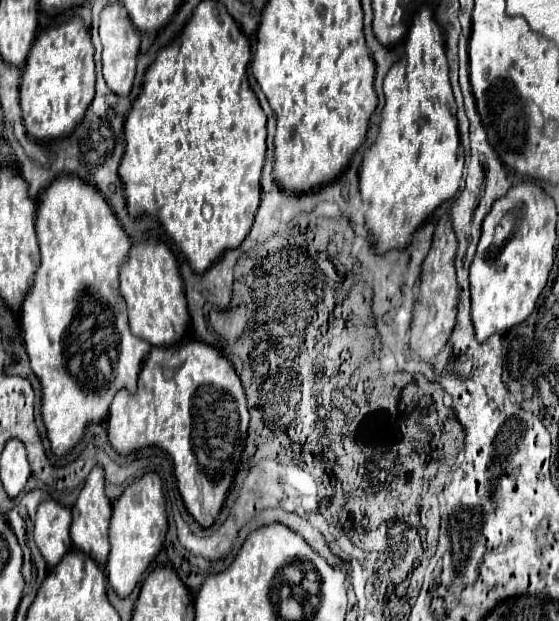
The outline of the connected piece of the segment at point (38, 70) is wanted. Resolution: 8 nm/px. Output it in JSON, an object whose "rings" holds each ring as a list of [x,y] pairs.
{"rings":[[[81,17],[43,29],[27,57],[21,79],[21,111],[27,135],[39,141],[63,139],[71,135],[85,117],[95,95],[95,63],[91,33]]]}

